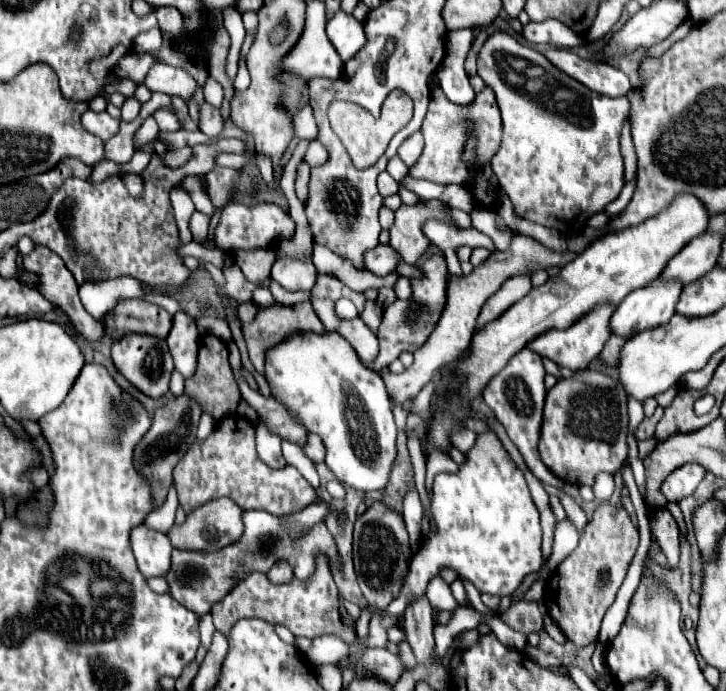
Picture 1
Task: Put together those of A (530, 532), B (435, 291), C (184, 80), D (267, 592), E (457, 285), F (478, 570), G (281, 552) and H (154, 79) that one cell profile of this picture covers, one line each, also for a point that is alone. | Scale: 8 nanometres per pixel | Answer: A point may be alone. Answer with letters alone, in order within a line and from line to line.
A F
B
C H
D
E
G

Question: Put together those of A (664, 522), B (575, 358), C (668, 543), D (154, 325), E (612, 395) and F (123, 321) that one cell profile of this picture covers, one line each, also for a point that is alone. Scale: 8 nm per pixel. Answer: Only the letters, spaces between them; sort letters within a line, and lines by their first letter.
A C
B
D F
E

